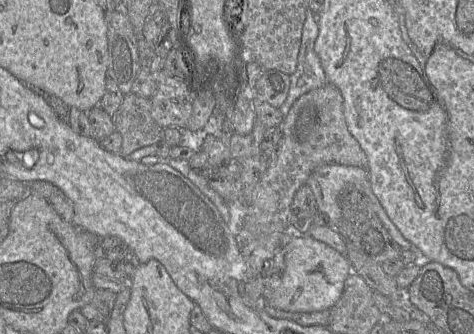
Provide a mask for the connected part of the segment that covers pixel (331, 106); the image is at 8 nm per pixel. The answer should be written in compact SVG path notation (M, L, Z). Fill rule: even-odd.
M332 84L309 91L298 98L283 119L279 147L266 172L252 192L252 203L246 205L243 227L235 236L247 269L239 293L243 302L257 308L257 300L266 288L266 262L277 248L284 247L290 229L290 209L296 192L307 183L311 173L325 164L355 166L367 170L367 156L348 130L343 98Z

